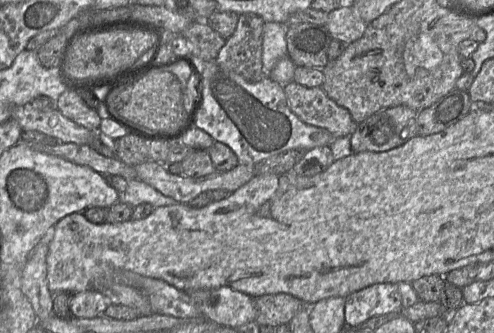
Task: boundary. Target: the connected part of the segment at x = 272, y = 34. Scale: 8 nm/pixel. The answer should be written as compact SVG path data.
M266 22L263 26L262 66L264 76L269 76L275 64L287 56L287 24Z

